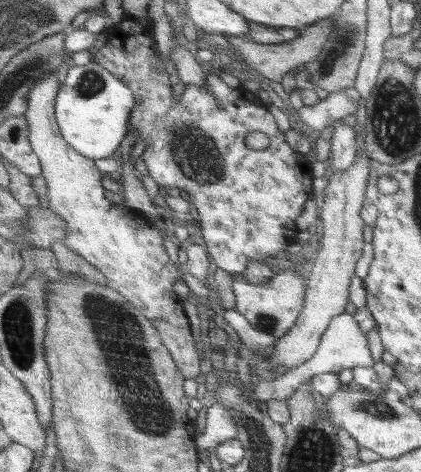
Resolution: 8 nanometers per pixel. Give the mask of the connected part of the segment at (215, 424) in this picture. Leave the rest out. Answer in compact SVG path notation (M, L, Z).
M216 403L206 410L204 433L196 437L196 445L201 451L218 448L222 442L236 439L238 431L234 427L233 409L230 406Z

